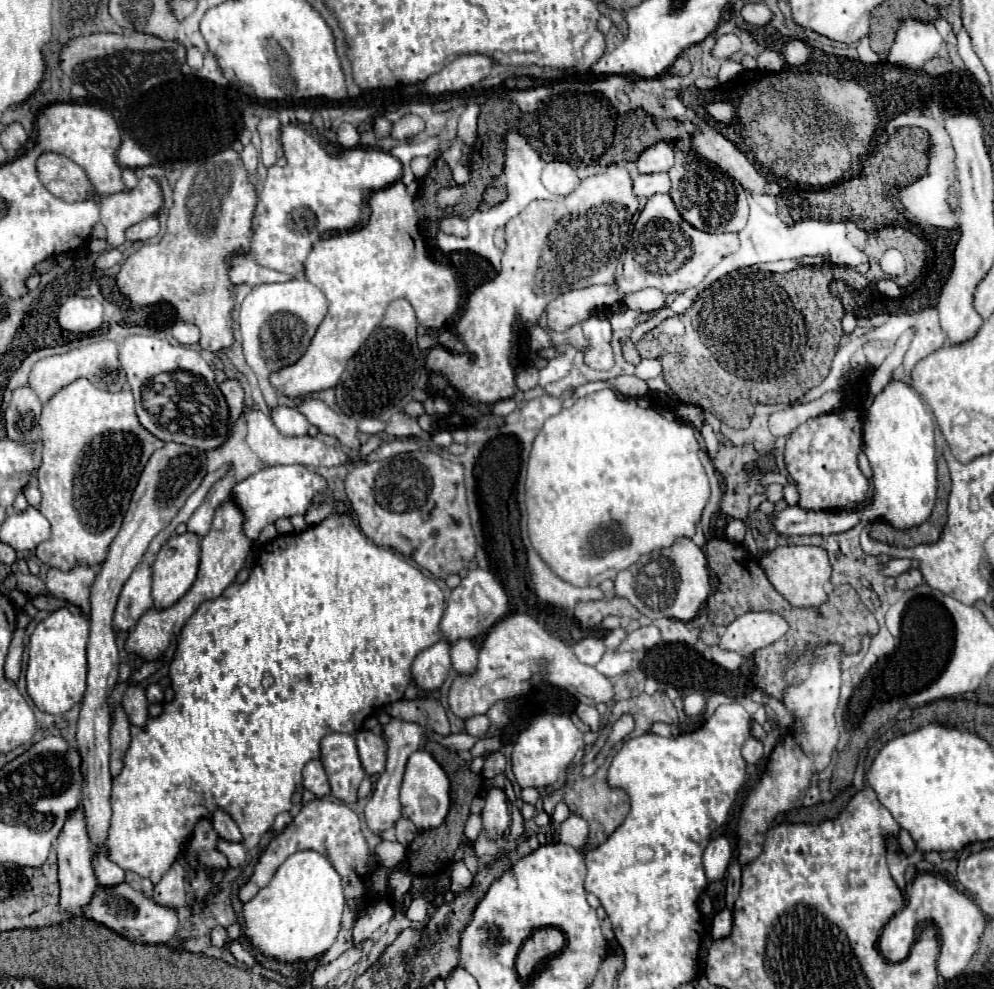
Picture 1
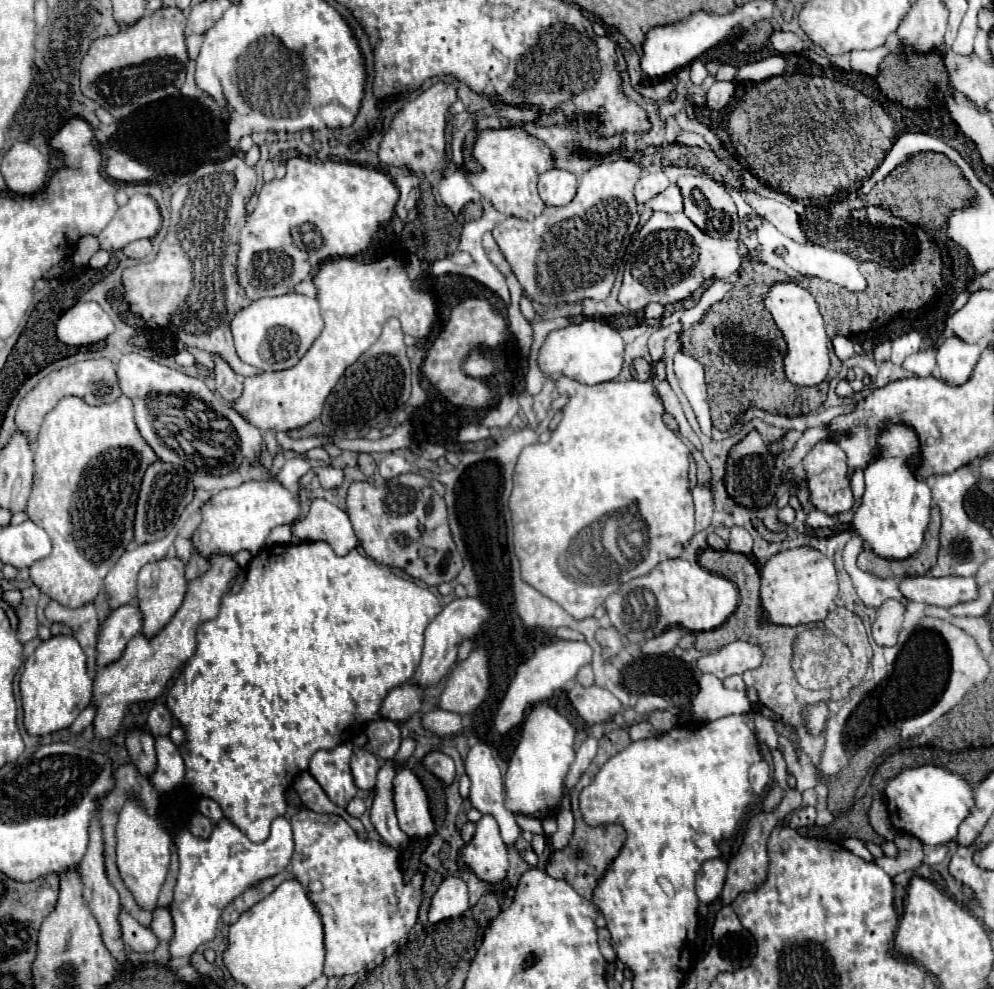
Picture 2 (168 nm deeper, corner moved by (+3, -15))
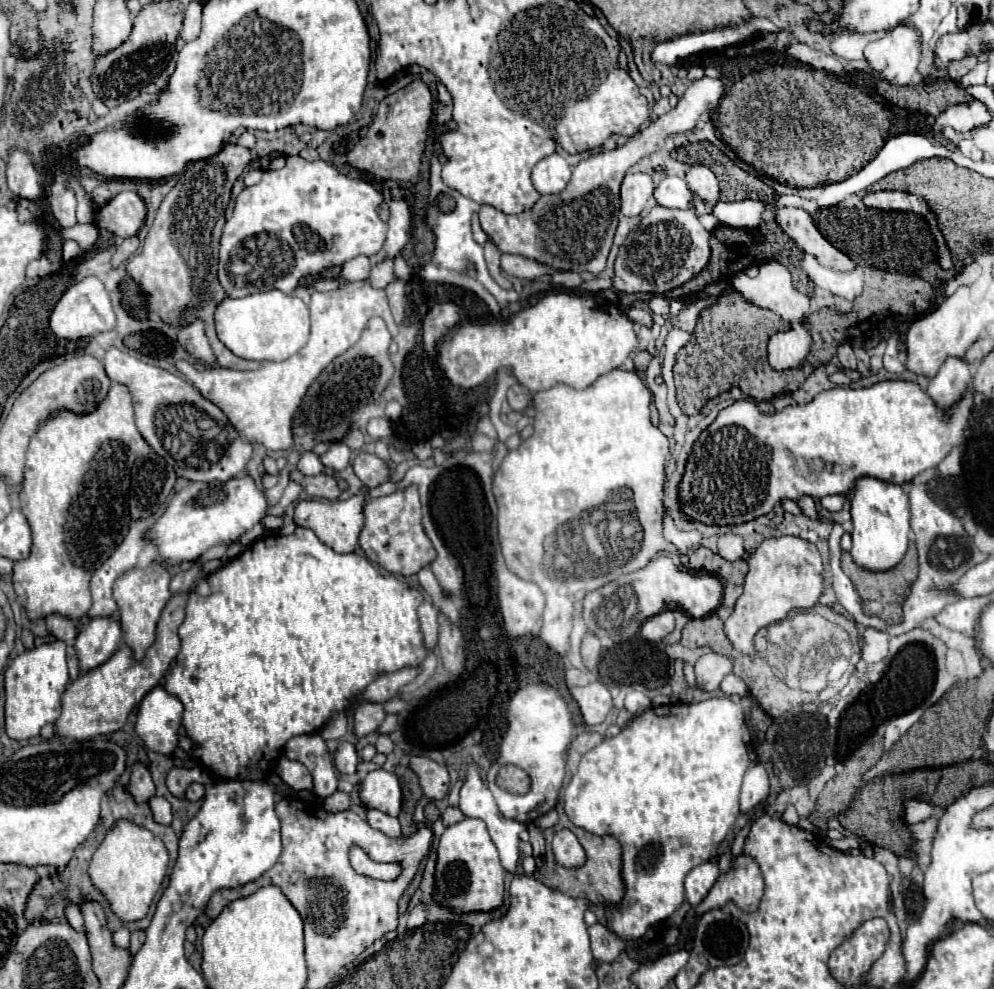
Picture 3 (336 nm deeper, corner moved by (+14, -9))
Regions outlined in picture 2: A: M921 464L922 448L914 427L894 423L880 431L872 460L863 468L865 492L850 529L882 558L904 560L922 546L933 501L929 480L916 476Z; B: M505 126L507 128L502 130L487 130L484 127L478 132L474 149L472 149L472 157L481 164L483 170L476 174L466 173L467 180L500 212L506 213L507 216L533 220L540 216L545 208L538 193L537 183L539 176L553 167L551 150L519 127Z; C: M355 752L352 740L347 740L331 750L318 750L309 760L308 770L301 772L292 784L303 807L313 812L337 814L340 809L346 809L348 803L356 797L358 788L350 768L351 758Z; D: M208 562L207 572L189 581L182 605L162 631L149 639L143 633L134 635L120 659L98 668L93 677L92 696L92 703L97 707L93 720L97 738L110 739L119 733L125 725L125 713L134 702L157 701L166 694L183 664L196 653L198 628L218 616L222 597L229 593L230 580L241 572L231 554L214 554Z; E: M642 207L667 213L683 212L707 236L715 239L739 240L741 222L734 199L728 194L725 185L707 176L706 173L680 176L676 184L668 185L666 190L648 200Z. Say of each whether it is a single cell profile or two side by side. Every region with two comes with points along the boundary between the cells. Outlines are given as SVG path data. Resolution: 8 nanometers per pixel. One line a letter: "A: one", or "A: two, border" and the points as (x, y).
A: one
B: one
C: two, border (307, 770), (325, 795), (340, 808)
D: one
E: two, border (677, 184), (681, 195), (681, 211)

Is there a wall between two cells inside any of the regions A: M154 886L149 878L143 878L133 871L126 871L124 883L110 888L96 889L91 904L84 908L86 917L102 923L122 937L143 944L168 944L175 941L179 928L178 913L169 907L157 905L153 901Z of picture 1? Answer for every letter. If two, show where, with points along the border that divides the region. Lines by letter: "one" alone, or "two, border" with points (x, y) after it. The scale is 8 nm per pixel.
A: two, border (124, 883), (128, 883), (145, 896), (151, 898)

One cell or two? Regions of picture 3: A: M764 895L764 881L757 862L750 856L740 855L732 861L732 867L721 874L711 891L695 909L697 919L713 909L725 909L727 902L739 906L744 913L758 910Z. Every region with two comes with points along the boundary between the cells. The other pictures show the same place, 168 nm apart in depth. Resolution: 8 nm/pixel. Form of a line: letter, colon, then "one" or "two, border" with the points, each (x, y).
A: one

